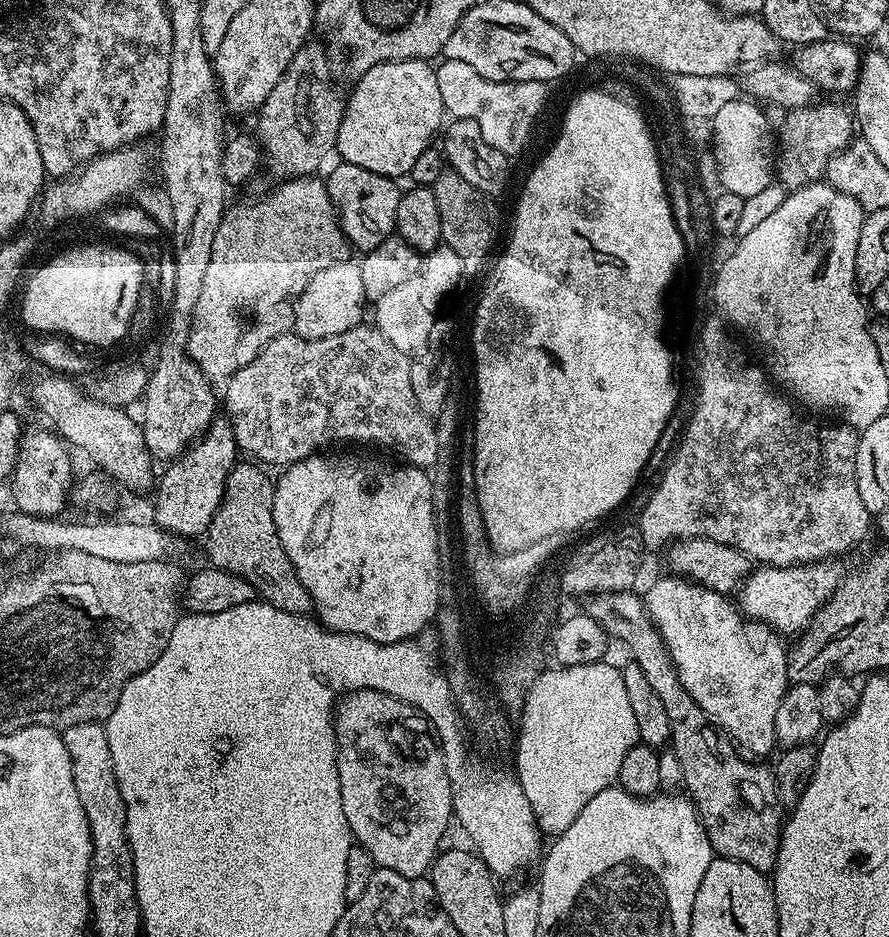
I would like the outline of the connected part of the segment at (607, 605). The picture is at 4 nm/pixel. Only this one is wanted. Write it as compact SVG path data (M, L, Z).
M631 590L593 595L587 601L586 614L597 620L613 641L621 640L628 647L631 663L642 666L646 682L650 682L654 694L661 699L670 726L670 750L682 766L683 791L696 808L713 853L717 857L746 862L746 866L754 866L759 872L771 873L778 858L782 827L782 809L773 769L763 768L760 765L763 763L741 755L733 741L701 710L698 702L686 694L686 686L682 686L682 678L678 678L664 639L644 609L643 599L635 594Z

